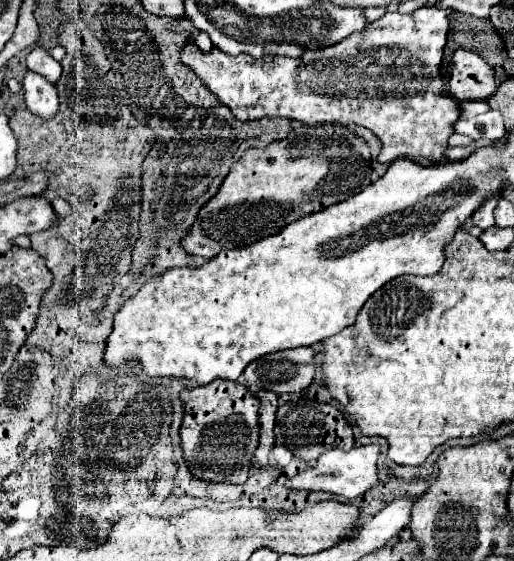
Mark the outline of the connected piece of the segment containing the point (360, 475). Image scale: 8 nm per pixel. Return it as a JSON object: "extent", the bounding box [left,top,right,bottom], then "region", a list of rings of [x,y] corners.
{"extent":[288,445,378,499],"region":[[[364,445],[364,447],[352,447],[350,451],[342,451],[342,449],[332,449],[326,451],[316,467],[296,475],[294,479],[288,481],[290,487],[296,489],[314,489],[314,491],[328,491],[328,493],[336,493],[342,495],[346,499],[354,499],[364,495],[368,489],[372,489],[378,483],[378,473],[376,473],[376,459],[378,459],[378,445]]]}

